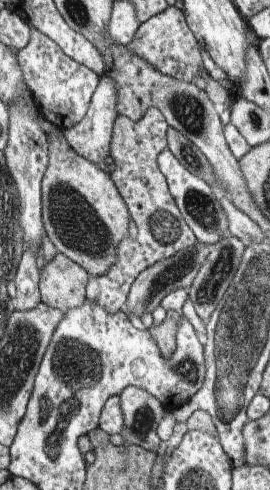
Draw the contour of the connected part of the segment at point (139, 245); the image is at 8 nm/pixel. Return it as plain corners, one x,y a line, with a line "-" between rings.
154,107
147,109
137,121
126,116
116,119
109,155
113,158
115,169
109,175
138,227
138,236
133,240
129,236
122,239
117,261
103,275
90,276
86,287
86,297
111,313
124,311
130,287
145,268
193,247
198,241
183,219
157,163
157,156
168,147
168,126
165,116

